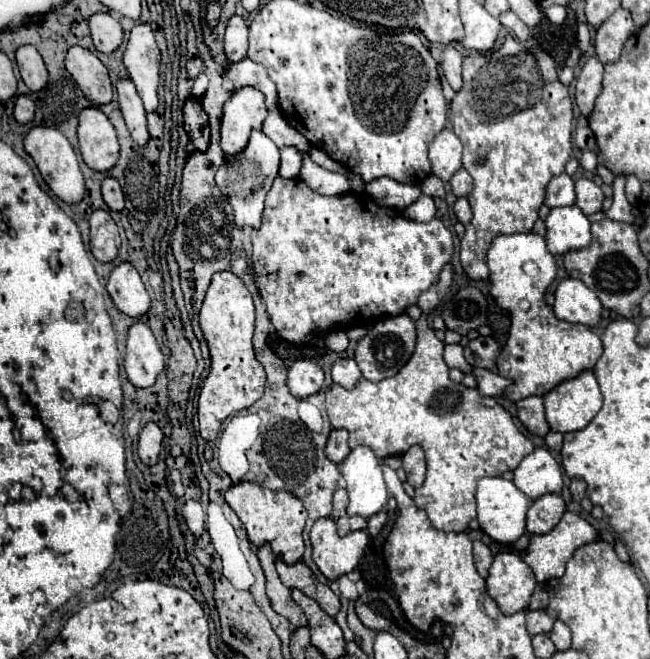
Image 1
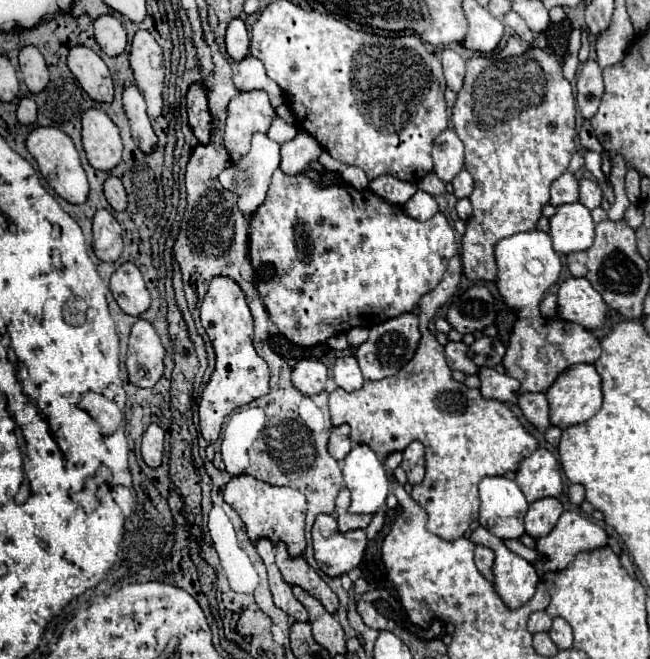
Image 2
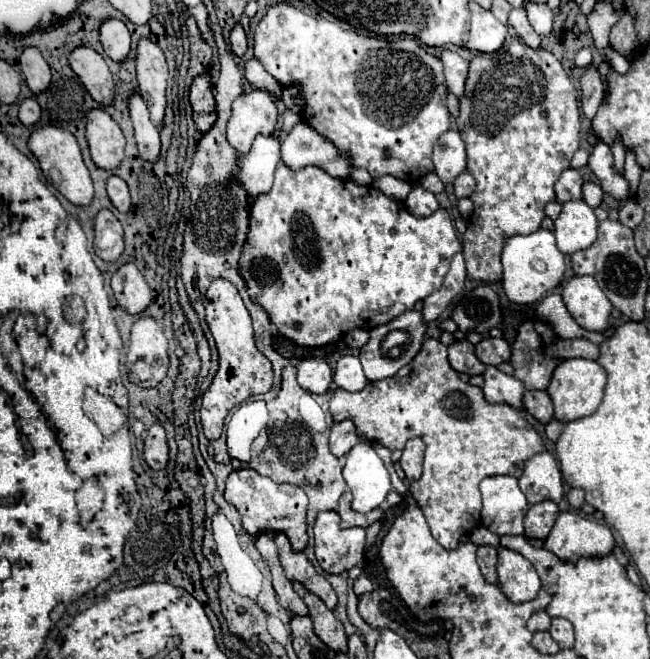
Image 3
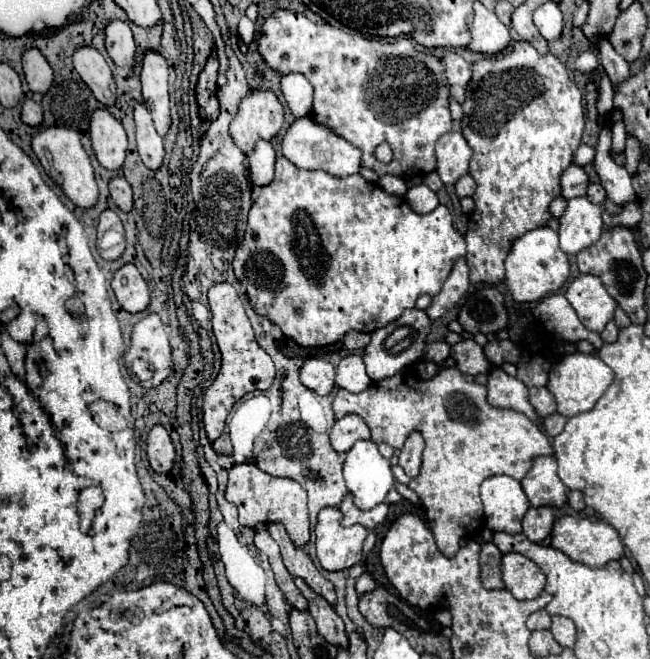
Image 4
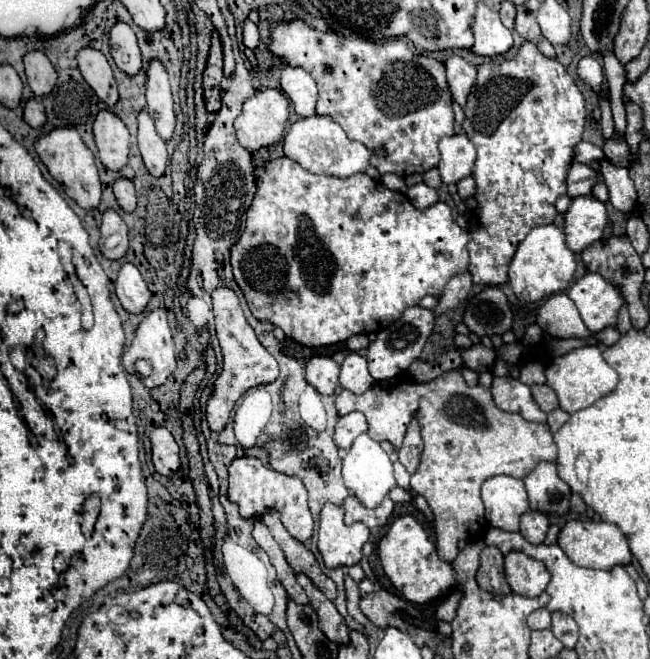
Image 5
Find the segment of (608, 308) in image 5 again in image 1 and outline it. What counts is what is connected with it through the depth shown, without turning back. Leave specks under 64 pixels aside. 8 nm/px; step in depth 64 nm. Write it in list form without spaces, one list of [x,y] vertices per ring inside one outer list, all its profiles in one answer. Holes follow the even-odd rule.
[[[564,278],[556,288],[554,314],[560,320],[584,326],[596,326],[600,322],[602,304],[598,296],[586,288],[584,282],[574,278]]]

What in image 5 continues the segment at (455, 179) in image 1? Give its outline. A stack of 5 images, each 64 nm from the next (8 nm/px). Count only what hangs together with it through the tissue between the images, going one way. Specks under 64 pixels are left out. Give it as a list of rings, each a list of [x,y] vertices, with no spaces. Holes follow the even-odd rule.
[[[472,176],[462,178],[456,186],[458,186],[458,196],[460,196],[462,200],[466,200],[466,198],[474,196],[474,192],[476,192],[476,182],[474,182],[474,178],[472,178]]]

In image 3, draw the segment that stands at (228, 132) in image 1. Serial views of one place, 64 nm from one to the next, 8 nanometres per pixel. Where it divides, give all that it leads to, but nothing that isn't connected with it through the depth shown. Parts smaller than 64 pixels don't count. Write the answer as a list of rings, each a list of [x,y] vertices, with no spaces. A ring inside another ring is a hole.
[[[244,92],[232,102],[232,116],[228,120],[228,142],[238,154],[246,154],[256,134],[270,136],[278,124],[278,108],[268,92]]]

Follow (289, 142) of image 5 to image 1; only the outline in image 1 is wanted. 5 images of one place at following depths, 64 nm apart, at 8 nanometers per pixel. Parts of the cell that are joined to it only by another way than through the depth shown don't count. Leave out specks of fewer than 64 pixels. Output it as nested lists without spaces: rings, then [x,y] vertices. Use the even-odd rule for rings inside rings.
[[[280,148],[280,156],[282,156],[282,164],[280,164],[280,176],[294,180],[298,178],[300,173],[300,164],[302,164],[302,154],[298,154],[298,150],[294,148]]]

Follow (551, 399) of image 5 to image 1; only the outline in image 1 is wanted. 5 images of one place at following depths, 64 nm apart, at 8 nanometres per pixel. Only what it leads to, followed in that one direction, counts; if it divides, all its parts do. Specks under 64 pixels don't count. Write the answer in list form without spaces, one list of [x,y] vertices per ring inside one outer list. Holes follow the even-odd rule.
[[[530,396],[520,402],[516,402],[518,408],[518,420],[536,436],[548,434],[548,422],[544,418],[544,402],[540,396]]]

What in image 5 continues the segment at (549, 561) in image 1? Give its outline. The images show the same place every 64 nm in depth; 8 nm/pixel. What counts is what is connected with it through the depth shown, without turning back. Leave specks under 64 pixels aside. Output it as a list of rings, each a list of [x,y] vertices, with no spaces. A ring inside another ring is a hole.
[[[568,520],[558,534],[558,546],[564,554],[578,566],[586,568],[612,568],[616,564],[626,564],[632,560],[632,552],[620,528],[610,522],[584,522],[584,520]]]

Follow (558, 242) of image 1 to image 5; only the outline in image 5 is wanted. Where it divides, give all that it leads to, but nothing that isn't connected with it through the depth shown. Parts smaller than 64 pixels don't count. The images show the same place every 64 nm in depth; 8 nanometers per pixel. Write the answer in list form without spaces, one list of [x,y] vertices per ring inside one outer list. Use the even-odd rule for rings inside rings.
[[[592,194],[574,198],[568,212],[564,214],[566,246],[574,254],[580,254],[584,248],[602,238],[606,222],[608,222],[606,206],[594,200]]]

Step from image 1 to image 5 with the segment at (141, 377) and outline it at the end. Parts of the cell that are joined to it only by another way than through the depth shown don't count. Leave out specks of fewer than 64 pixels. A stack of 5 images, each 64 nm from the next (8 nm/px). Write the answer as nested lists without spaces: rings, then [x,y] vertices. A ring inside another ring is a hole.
[[[152,310],[140,322],[130,348],[122,356],[122,364],[130,374],[134,374],[134,362],[140,358],[152,364],[152,374],[148,378],[142,378],[142,384],[146,388],[156,388],[164,384],[166,378],[174,372],[174,340],[164,310]]]

